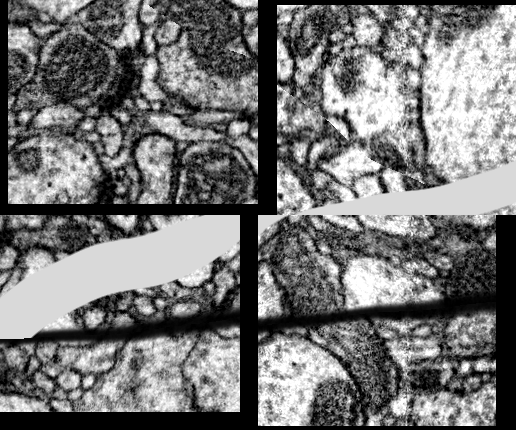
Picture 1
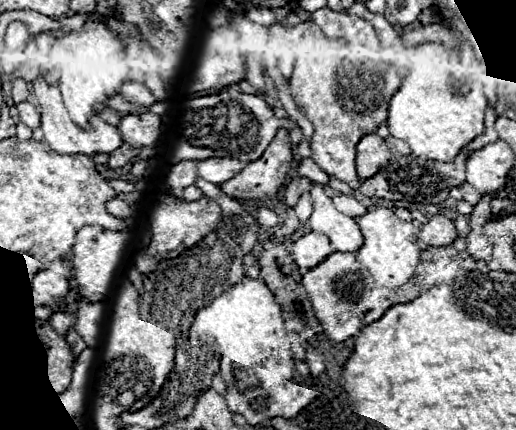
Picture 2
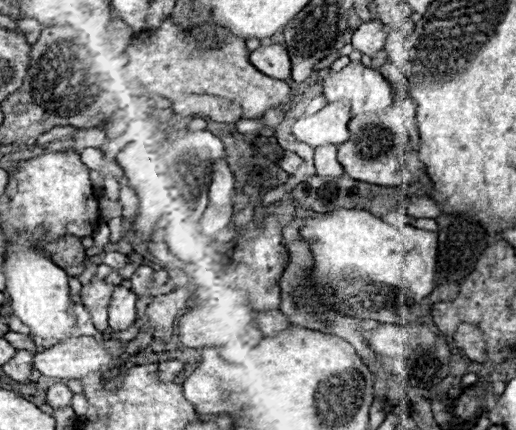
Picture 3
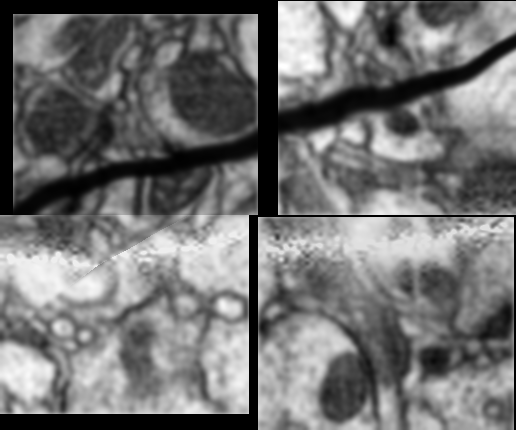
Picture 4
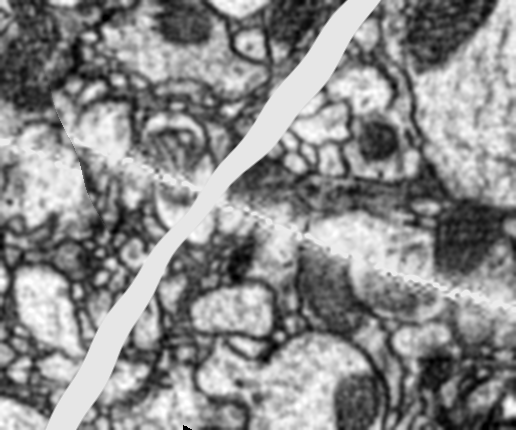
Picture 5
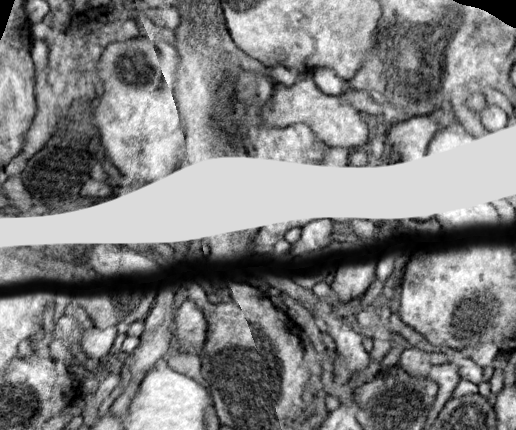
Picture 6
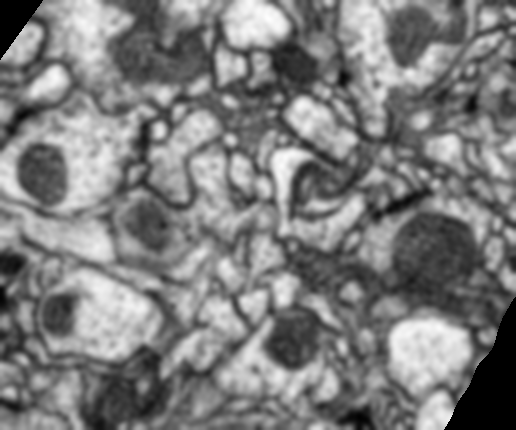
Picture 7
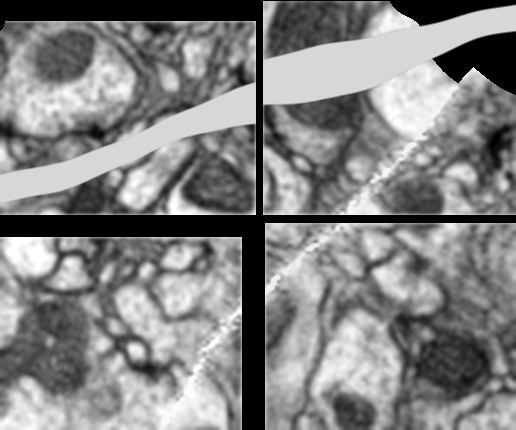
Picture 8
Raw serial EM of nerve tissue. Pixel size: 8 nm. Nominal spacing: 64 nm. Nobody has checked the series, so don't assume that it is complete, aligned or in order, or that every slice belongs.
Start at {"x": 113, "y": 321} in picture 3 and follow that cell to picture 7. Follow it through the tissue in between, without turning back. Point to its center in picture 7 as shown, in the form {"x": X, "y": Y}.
{"x": 262, "y": 75}

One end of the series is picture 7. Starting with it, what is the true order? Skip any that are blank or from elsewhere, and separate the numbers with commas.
7, 8, 6, 4, 1, 2, 5, 3

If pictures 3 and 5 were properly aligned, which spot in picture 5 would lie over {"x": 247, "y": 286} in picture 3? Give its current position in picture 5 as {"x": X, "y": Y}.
{"x": 265, "y": 284}

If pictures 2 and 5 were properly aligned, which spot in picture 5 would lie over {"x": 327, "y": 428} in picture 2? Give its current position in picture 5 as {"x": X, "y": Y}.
{"x": 468, "y": 248}

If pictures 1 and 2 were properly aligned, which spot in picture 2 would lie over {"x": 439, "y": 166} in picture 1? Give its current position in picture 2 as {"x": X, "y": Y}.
{"x": 368, "y": 341}

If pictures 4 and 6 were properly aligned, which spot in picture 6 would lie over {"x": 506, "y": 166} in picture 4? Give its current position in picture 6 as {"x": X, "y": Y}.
{"x": 40, "y": 191}

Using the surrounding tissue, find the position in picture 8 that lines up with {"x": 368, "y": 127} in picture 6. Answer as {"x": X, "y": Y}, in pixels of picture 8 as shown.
{"x": 108, "y": 298}

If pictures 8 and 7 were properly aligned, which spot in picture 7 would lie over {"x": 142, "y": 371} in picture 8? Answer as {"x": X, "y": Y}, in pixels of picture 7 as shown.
{"x": 140, "y": 135}

